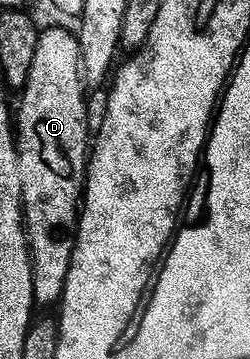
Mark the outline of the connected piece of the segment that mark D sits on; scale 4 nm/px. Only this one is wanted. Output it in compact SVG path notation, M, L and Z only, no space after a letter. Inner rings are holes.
M43 28L26 86L20 91L22 102L16 105L22 220L30 244L34 299L39 306L54 307L61 302L74 250L88 164L85 91L77 36L71 30Z

